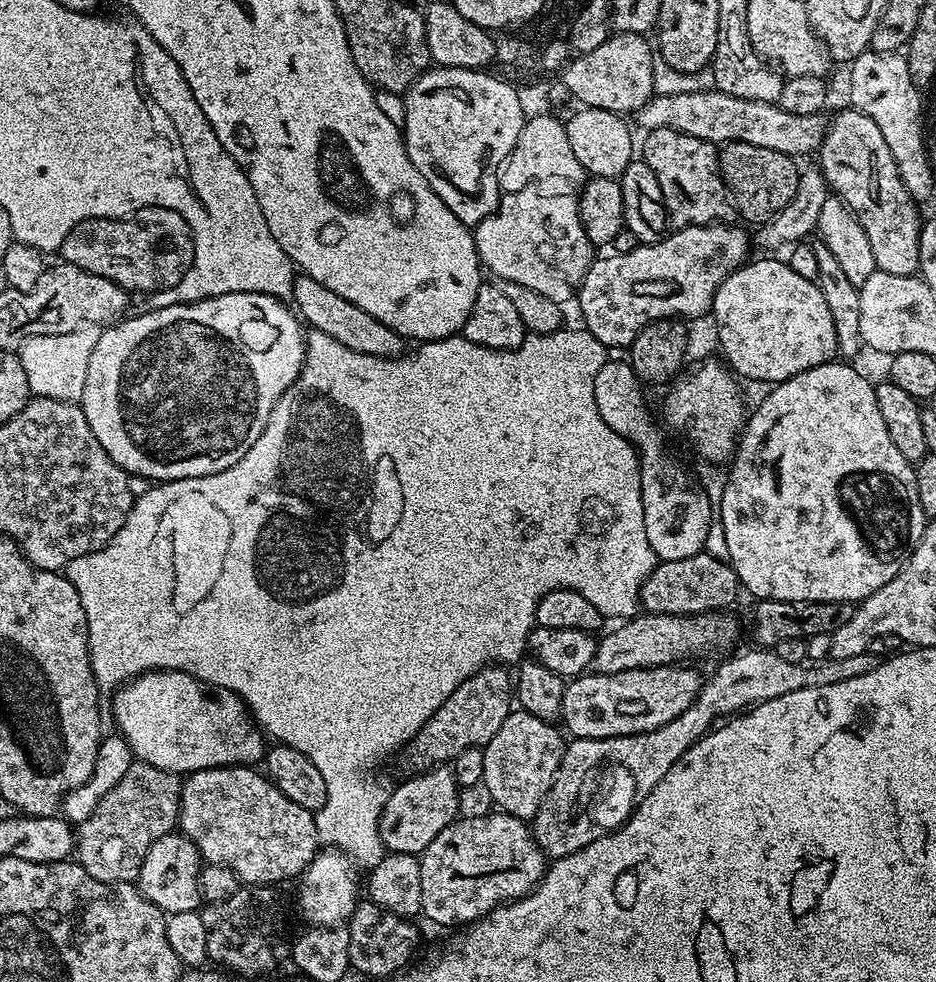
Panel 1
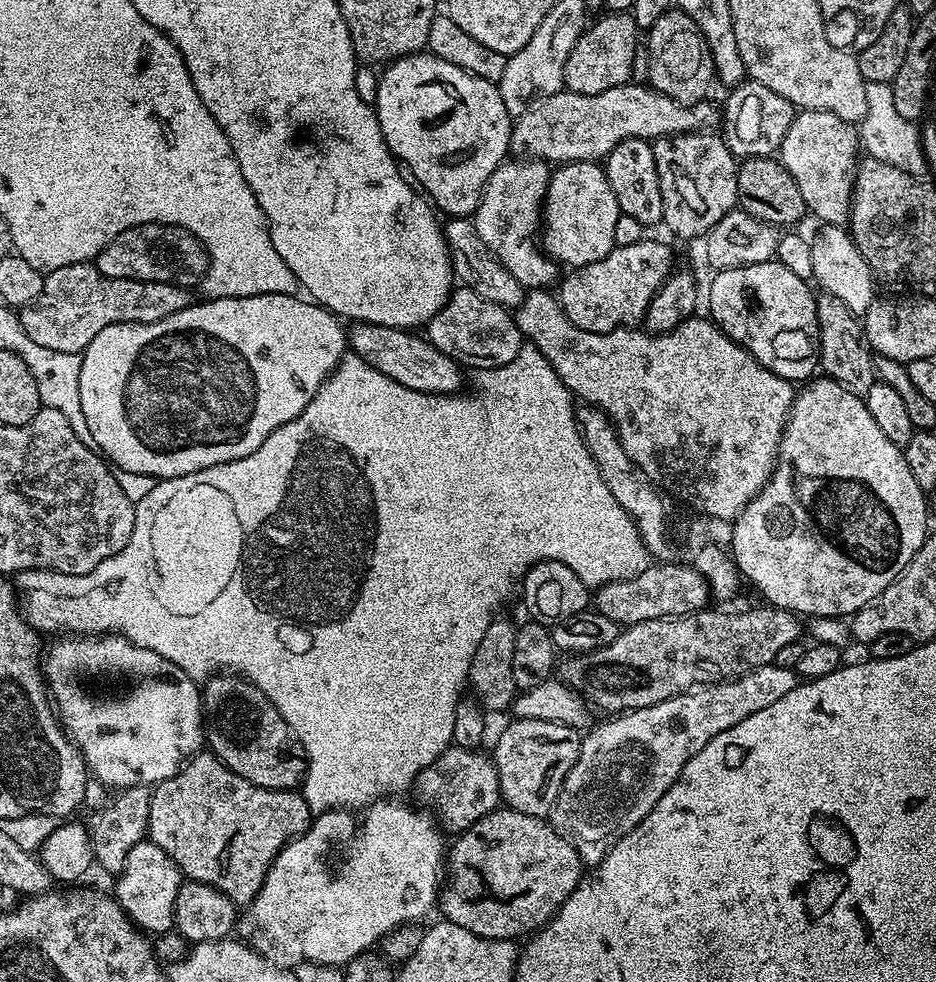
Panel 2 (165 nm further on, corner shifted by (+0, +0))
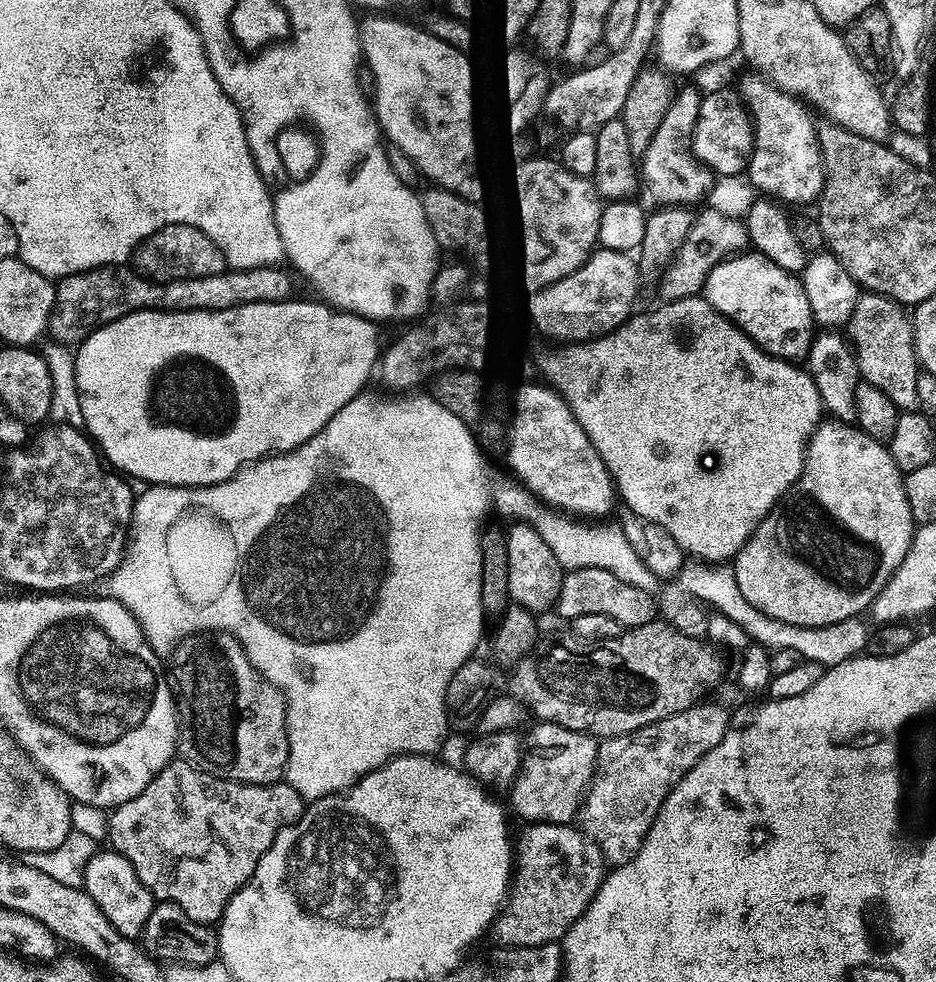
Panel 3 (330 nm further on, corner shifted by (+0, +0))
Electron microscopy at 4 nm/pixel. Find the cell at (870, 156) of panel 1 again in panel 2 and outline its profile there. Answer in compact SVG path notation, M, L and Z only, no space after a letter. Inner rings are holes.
M797 111L786 138L782 138L778 159L790 170L790 178L802 190L805 209L820 219L821 225L847 225L850 220L852 187L856 181L858 163L858 132L838 114L829 112Z

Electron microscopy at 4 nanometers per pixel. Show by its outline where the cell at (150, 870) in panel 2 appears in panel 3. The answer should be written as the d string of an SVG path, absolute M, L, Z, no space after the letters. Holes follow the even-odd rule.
M97 850L86 862L82 887L94 900L98 910L106 914L110 926L114 926L118 934L136 938L143 933L146 918L150 918L154 907L154 897L152 891L140 881L134 866L130 866L126 857L111 850Z

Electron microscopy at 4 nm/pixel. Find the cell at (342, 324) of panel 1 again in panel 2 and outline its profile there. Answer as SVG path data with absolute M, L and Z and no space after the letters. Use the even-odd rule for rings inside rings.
M353 323L346 332L346 344L362 362L370 362L374 370L394 378L394 382L402 382L402 386L410 386L410 390L433 392L443 396L459 393L466 376L461 365L451 360L442 350L438 350L423 335L412 330L378 326L377 324Z

